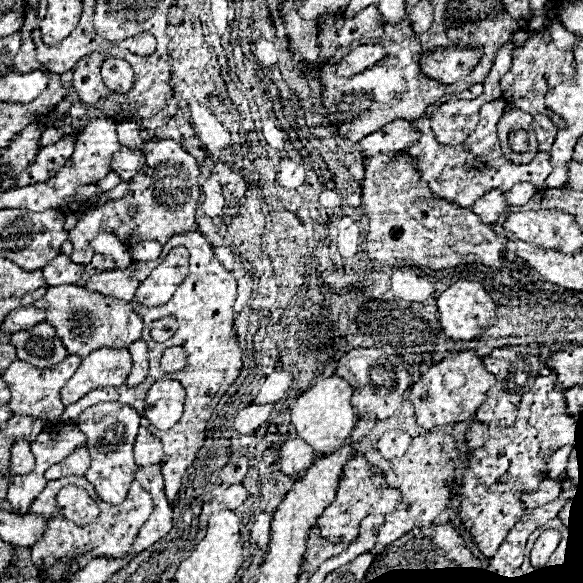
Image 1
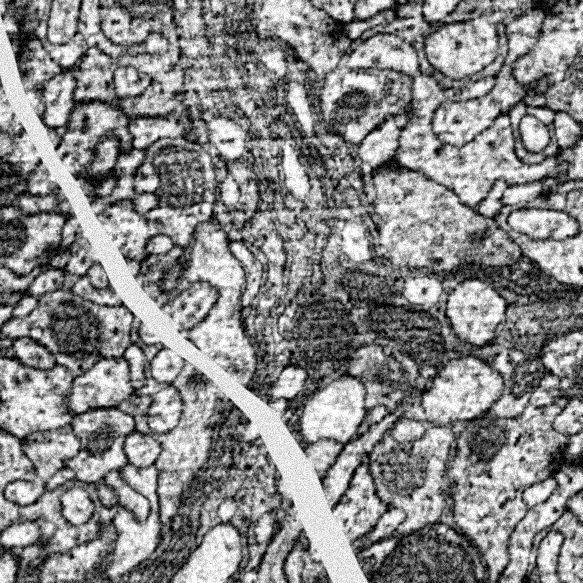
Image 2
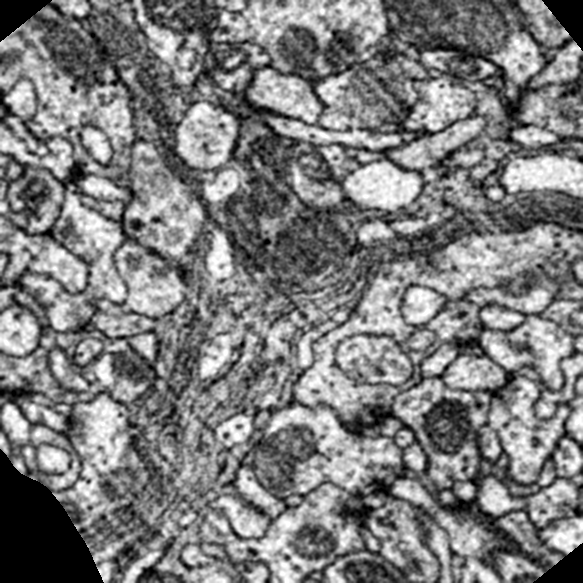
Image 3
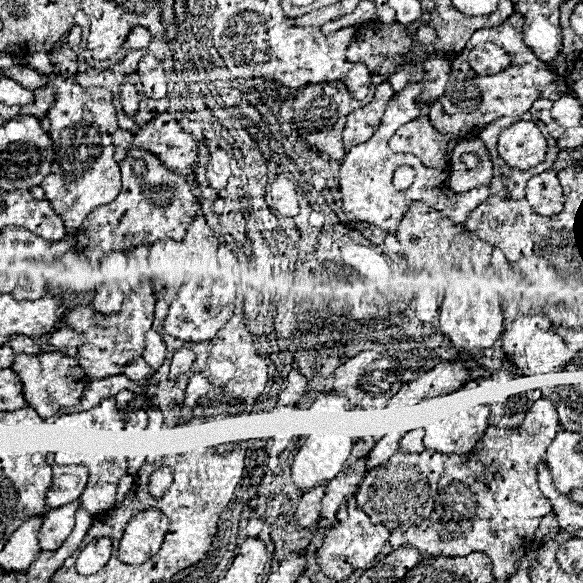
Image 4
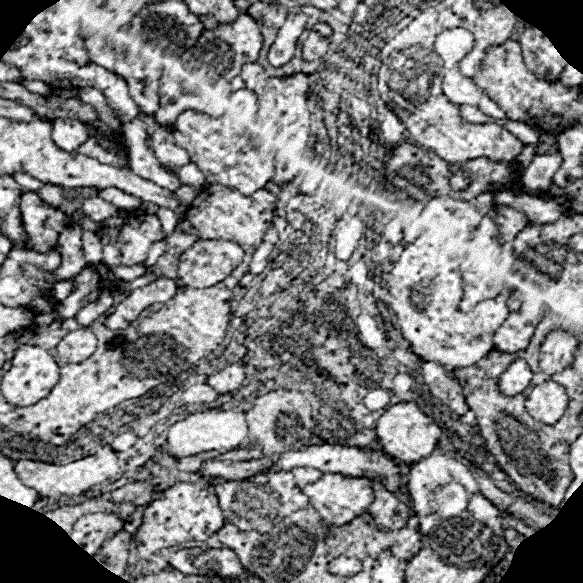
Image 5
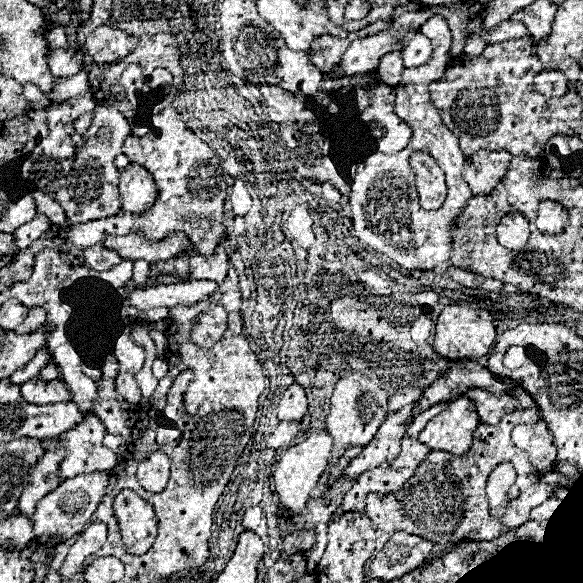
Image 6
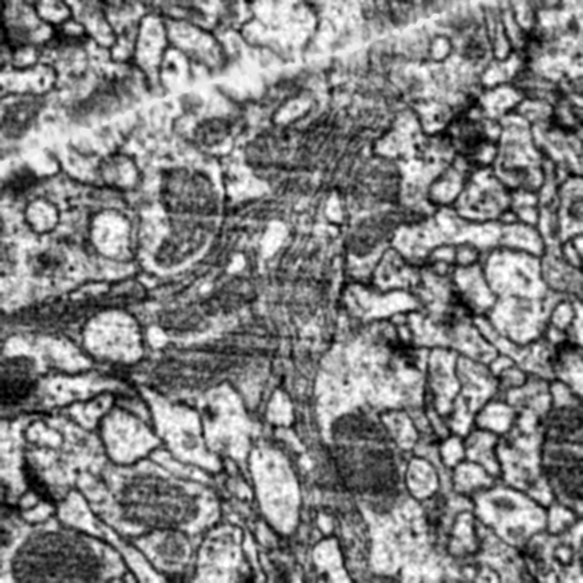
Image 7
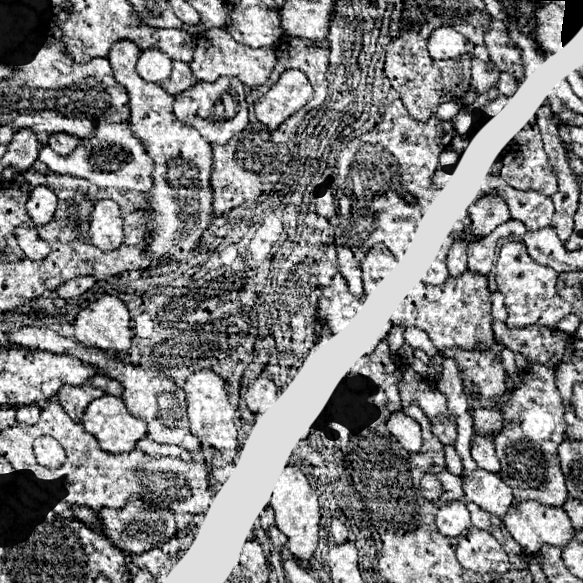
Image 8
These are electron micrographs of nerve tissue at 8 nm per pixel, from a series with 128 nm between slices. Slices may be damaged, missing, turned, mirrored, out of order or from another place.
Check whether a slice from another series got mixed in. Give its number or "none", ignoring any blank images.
none

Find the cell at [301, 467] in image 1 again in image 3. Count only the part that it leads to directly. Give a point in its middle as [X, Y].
[428, 149]

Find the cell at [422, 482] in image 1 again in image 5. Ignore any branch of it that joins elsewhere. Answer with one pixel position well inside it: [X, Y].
[261, 501]

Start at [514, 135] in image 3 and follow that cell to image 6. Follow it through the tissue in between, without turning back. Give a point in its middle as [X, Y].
[303, 541]

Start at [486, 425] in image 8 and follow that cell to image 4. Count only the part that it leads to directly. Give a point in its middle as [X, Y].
[2, 391]

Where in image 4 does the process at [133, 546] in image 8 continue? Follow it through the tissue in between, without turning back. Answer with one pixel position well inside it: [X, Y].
[375, 580]

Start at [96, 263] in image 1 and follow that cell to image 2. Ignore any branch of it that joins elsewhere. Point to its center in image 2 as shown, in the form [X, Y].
[100, 278]

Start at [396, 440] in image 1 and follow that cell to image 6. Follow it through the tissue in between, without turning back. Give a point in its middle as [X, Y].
[420, 423]

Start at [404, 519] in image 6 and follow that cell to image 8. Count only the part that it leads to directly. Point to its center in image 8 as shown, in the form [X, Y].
[89, 478]

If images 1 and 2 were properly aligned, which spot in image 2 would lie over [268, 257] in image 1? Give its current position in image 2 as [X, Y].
[276, 252]

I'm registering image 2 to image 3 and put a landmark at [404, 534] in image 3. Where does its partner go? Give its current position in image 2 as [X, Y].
[27, 230]

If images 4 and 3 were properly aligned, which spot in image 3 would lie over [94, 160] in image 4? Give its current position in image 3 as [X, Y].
[314, 518]

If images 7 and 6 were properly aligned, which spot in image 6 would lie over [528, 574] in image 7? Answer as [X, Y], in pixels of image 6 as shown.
[49, 572]

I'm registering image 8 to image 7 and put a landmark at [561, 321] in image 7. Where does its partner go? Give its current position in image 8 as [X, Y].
[570, 322]

